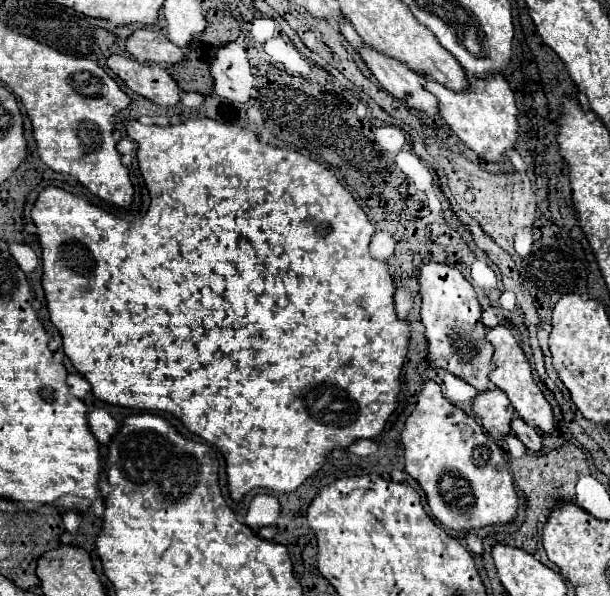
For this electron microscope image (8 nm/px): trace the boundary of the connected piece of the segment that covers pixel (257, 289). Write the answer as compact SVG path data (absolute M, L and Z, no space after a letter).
M209 118L187 120L185 124L167 128L143 126L137 120L129 120L127 136L137 142L139 170L151 194L149 212L141 220L121 220L55 186L39 194L31 212L43 248L43 290L49 318L63 336L63 352L73 368L91 384L97 400L139 412L173 414L189 432L217 446L227 462L227 482L233 502L241 502L253 488L293 492L325 464L329 452L349 448L359 438L381 434L399 404L399 376L409 348L409 324L395 314L395 286L387 262L375 260L369 254L375 228L331 170L299 152L269 146L247 128L219 124Z

